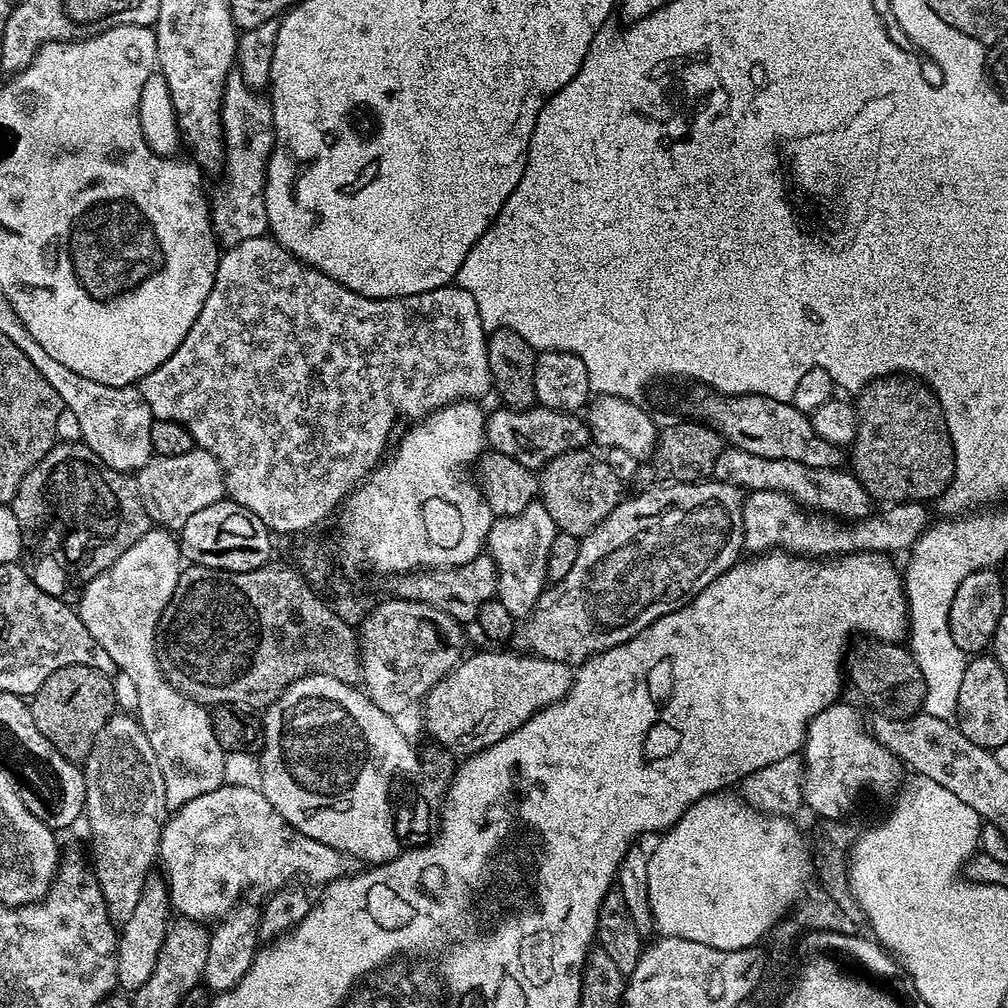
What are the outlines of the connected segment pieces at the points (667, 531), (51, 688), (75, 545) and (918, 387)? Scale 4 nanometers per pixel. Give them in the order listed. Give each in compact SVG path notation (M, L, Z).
M705 478L694 484L664 482L652 487L656 488L622 499L599 526L580 540L578 562L574 562L570 574L549 583L531 615L519 621L514 644L521 653L579 666L591 656L625 644L658 618L686 606L741 559L745 551L744 506L741 489L735 484Z
M85 664L54 670L54 674L50 674L50 678L42 682L36 695L31 697L30 707L34 723L50 741L50 746L54 746L54 750L58 750L58 754L62 754L67 760L83 762L90 754L99 731L117 711L113 677Z
M57 443L22 478L11 508L25 533L40 532L40 552L76 568L81 581L102 574L150 530L135 475L106 466L84 443Z
M907 374L882 376L867 384L855 397L856 437L850 445L850 471L873 501L891 506L905 502L929 502L947 493L956 473L956 455L938 398L921 382Z

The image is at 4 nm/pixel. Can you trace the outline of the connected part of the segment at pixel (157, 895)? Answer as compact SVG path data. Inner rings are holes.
M151 875L145 882L141 899L128 921L121 925L116 944L116 983L125 993L140 989L153 973L162 942L172 920L171 904L168 900L168 885L159 875Z

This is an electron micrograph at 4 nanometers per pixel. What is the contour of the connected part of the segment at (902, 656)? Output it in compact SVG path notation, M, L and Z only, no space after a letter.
M864 638L860 644L851 649L846 660L846 676L852 679L860 696L881 716L893 716L895 720L905 720L907 716L917 715L923 709L926 698L926 682L922 678L922 670L918 670L918 662L914 662L911 651L903 643L886 644L871 638Z

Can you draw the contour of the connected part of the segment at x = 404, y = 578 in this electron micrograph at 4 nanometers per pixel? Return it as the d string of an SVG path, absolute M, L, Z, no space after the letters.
M488 554L478 555L462 566L413 570L407 574L397 575L395 579L391 592L393 597L438 606L438 610L450 614L450 618L461 622L475 621L482 602L493 599L497 595L495 562Z

